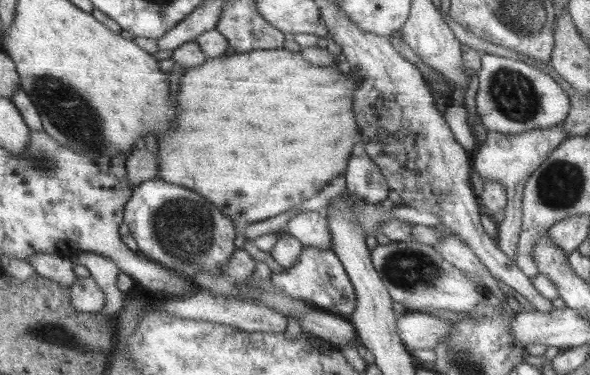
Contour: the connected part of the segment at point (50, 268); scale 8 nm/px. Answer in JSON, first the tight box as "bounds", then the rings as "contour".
{"bounds":[28,254,78,286],"contour":[[[32,254],[28,263],[34,268],[34,273],[43,276],[48,280],[54,280],[58,284],[70,286],[78,276],[72,271],[73,262],[70,259],[62,258],[52,254]]]}

